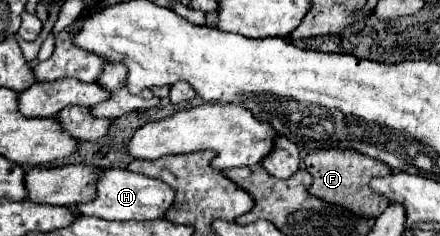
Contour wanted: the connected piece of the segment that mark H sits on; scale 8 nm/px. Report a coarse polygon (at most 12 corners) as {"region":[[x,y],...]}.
{"region":[[100,168],[96,198],[76,206],[104,220],[156,220],[174,200],[162,180]]}

